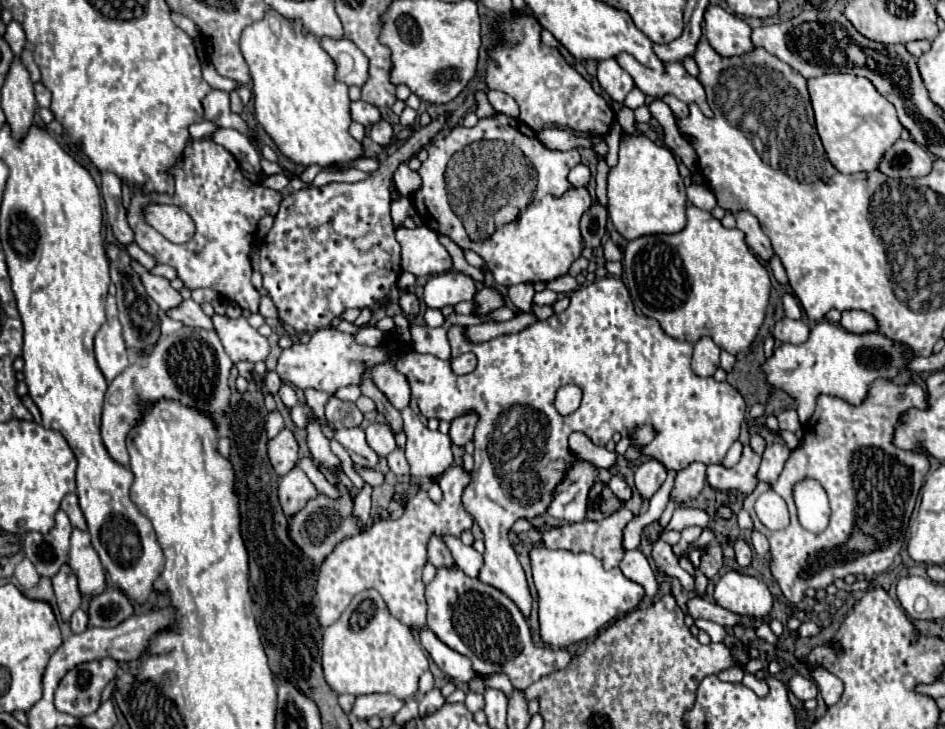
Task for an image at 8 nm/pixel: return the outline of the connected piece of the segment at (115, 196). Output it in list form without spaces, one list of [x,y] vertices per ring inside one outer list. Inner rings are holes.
[[[112,172],[102,174],[102,198],[105,204],[108,224],[119,245],[126,247],[134,242],[134,232],[126,220],[126,208],[122,206],[122,184],[120,178]]]

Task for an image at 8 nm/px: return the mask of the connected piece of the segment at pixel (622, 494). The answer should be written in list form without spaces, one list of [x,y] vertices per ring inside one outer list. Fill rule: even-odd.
[[[612,476],[610,478],[610,482],[608,482],[608,488],[620,498],[620,500],[628,500],[630,498],[630,494],[632,494],[632,490],[630,490],[630,486],[624,482],[624,478],[620,478],[620,476]]]

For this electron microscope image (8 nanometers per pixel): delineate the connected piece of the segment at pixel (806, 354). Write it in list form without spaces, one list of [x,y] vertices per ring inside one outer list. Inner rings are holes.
[[[818,322],[812,330],[810,336],[804,344],[780,344],[774,348],[774,356],[766,360],[764,370],[766,376],[770,372],[770,366],[800,366],[802,372],[786,372],[786,376],[778,376],[780,384],[788,386],[778,386],[798,402],[798,414],[802,422],[806,422],[812,414],[812,408],[816,406],[816,392],[818,394],[830,394],[830,396],[840,396],[848,400],[850,404],[860,404],[866,394],[870,384],[876,378],[886,378],[892,380],[898,370],[904,370],[904,364],[910,362],[910,358],[904,356],[904,348],[886,338],[884,334],[872,332],[872,334],[852,334],[844,332],[832,322]]]

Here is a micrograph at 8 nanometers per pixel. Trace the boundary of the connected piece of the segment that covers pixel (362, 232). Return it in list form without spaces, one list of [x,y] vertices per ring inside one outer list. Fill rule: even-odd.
[[[444,112],[442,116],[434,118],[428,126],[418,128],[414,132],[414,136],[404,142],[404,146],[400,146],[394,154],[386,156],[386,160],[380,162],[380,168],[376,172],[372,172],[362,182],[356,182],[356,184],[338,184],[338,182],[332,182],[332,184],[326,184],[326,186],[320,186],[320,188],[302,188],[302,190],[296,190],[296,192],[290,192],[290,194],[284,196],[284,200],[280,204],[280,210],[278,210],[278,214],[274,218],[274,226],[270,228],[270,232],[266,234],[266,238],[264,238],[262,246],[260,246],[260,272],[262,272],[262,278],[264,278],[264,288],[266,288],[268,296],[272,298],[272,302],[274,302],[274,306],[278,310],[278,320],[282,324],[292,326],[296,332],[308,332],[308,334],[312,334],[312,332],[316,332],[320,328],[330,326],[334,322],[334,318],[340,318],[340,314],[344,310],[348,310],[348,308],[372,308],[372,306],[376,306],[378,302],[382,302],[390,294],[394,282],[398,280],[398,276],[402,272],[402,268],[400,268],[400,244],[394,238],[394,224],[392,224],[392,218],[390,218],[390,184],[392,184],[392,174],[396,172],[398,164],[408,162],[420,148],[424,148],[444,128],[444,124],[446,124],[448,118],[450,118],[450,112]]]

